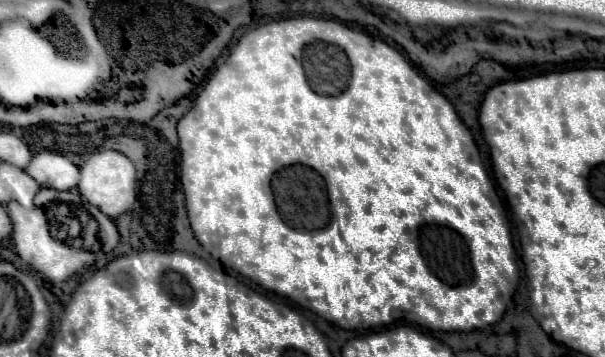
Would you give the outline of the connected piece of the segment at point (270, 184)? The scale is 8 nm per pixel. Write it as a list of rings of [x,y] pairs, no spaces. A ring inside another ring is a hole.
[[[305,16],[263,24],[247,32],[231,50],[229,58],[217,66],[203,92],[197,96],[193,108],[179,120],[177,132],[181,148],[181,184],[185,192],[189,224],[199,244],[211,256],[215,254],[215,258],[219,258],[227,270],[233,270],[253,280],[255,284],[261,284],[263,288],[297,302],[331,324],[337,324],[345,330],[360,331],[361,335],[368,331],[382,331],[393,324],[395,327],[401,320],[402,324],[407,320],[431,332],[471,332],[501,320],[513,296],[518,270],[501,198],[497,196],[495,184],[479,158],[479,150],[469,128],[459,120],[451,102],[427,80],[423,80],[389,44],[335,19]],[[319,40],[338,46],[349,59],[351,82],[339,96],[315,94],[305,78],[301,60],[303,51],[311,42]]]

